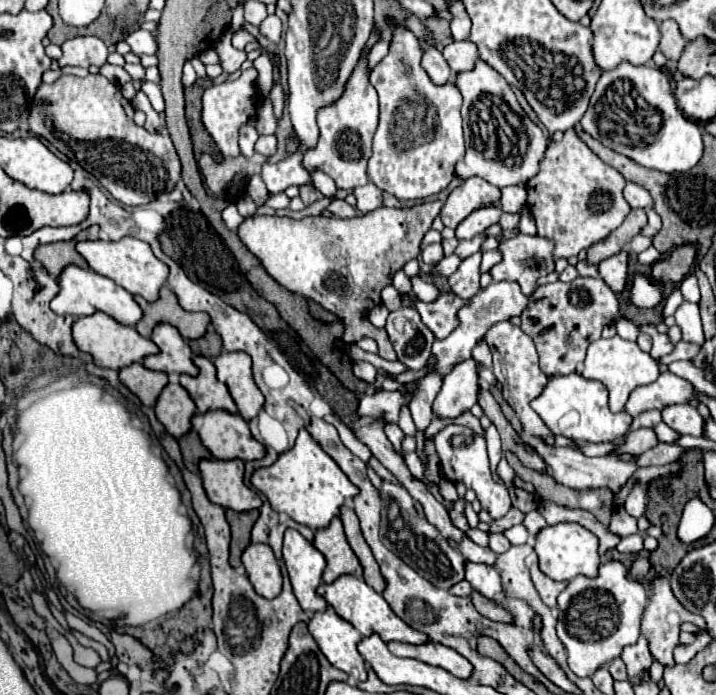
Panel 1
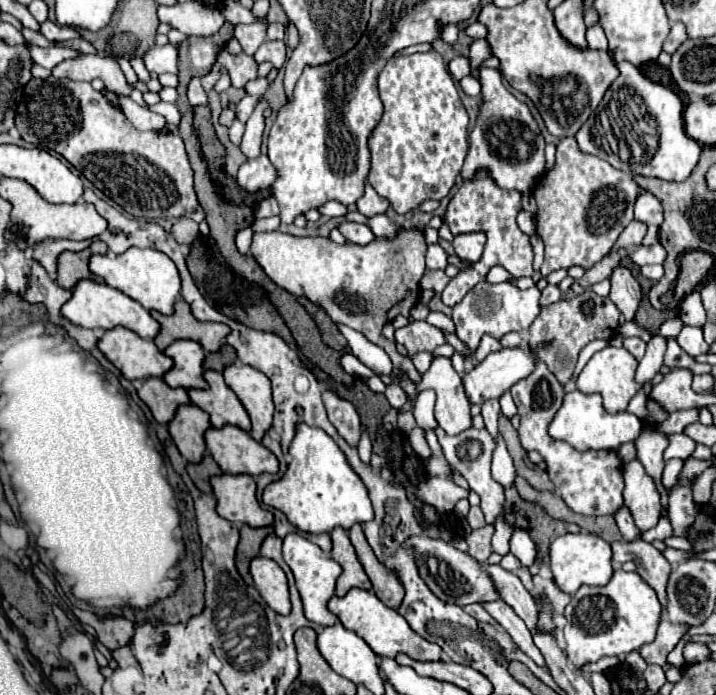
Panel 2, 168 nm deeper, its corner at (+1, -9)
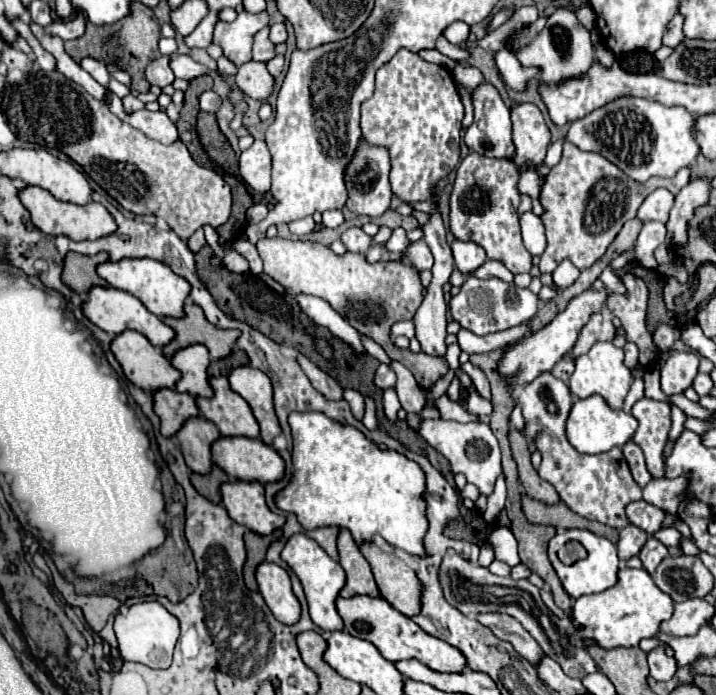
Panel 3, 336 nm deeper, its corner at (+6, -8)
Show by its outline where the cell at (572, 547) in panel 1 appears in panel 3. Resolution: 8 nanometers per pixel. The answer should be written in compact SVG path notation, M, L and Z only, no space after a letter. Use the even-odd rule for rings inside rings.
M560 530L548 544L548 558L564 586L564 590L570 594L570 598L578 598L584 594L594 594L594 592L602 592L610 586L616 584L616 574L618 574L618 554L616 554L616 546L602 536L592 534L590 530ZM580 544L584 548L584 558L576 558L570 564L564 564L560 560L558 554L562 554L564 550L568 550L568 546Z

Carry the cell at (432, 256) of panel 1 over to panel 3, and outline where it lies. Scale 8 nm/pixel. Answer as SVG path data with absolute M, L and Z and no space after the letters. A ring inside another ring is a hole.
M418 240L414 244L408 246L406 250L406 258L418 268L418 270L430 270L434 264L434 256L428 248L428 244L424 240Z

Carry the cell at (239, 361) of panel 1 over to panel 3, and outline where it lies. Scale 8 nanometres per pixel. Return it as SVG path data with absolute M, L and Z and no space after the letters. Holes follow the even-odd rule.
M238 366L228 374L230 386L240 394L254 412L254 418L260 424L260 440L272 444L280 434L280 424L272 406L272 384L264 372L258 372L250 366Z

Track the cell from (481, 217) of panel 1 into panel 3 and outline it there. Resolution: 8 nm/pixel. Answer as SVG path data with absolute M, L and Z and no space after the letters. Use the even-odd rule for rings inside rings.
M454 240L452 242L452 254L454 254L456 268L462 274L470 274L470 272L474 272L474 268L478 268L480 264L486 262L484 250L476 242L470 242L470 240L468 242Z

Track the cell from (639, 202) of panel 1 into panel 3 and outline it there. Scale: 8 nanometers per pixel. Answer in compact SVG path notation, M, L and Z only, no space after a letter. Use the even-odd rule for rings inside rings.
M658 188L652 194L648 194L648 198L638 208L638 220L642 220L642 222L658 220L664 224L664 222L668 222L672 204L674 204L674 194L670 194L664 188Z

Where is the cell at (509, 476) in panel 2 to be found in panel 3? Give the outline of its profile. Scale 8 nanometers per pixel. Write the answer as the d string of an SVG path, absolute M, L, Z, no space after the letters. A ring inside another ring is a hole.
M500 474L496 478L496 486L494 486L492 494L487 498L487 507L482 514L482 518L486 522L496 520L496 516L500 514L504 508L504 500L506 500L506 482L504 482L504 474Z

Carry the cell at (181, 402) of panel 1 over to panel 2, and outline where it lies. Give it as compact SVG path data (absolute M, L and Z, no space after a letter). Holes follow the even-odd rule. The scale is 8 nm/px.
M181 405L169 423L169 433L189 463L199 463L205 453L205 431L211 427L209 415L195 405Z

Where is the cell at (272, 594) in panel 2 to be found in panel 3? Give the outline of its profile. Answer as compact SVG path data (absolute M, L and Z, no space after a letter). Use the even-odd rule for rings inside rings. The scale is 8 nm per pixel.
M264 560L256 568L256 582L274 618L280 620L282 624L294 624L300 616L300 602L292 592L288 572L278 564Z

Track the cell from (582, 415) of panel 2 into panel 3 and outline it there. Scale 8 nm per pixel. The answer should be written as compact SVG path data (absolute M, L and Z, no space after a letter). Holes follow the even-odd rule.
M592 394L588 398L574 400L570 408L570 416L566 420L566 438L578 452L600 454L612 450L614 446L622 448L634 436L636 426L638 422L634 420L632 414L626 414L624 410L612 410L598 394Z

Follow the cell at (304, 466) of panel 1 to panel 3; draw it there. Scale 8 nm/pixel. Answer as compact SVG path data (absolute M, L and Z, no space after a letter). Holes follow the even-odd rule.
M292 412L288 416L288 424L292 428L292 478L284 490L280 490L274 498L276 506L284 512L296 514L298 522L306 528L320 526L338 526L350 530L356 544L370 540L374 534L380 534L388 544L408 552L422 556L422 536L428 530L428 520L424 514L426 502L422 500L424 492L424 472L418 464L410 462L406 456L398 452L378 450L370 440L364 438L362 432L350 426L340 426L326 418L322 412Z

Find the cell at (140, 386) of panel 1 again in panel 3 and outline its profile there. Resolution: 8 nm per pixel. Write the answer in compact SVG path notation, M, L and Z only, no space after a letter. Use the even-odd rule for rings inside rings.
M160 388L152 394L154 412L160 418L160 432L164 436L174 436L178 428L190 416L198 416L198 408L190 394L180 394L170 388Z

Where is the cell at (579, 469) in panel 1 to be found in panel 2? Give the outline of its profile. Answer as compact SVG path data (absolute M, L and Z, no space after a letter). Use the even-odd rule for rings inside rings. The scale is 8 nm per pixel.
M621 507L621 509L617 511L617 525L619 525L619 531L621 531L621 535L623 535L625 541L637 541L637 539L639 539L641 531L635 527L633 517L631 517L631 513L627 511L627 507Z

